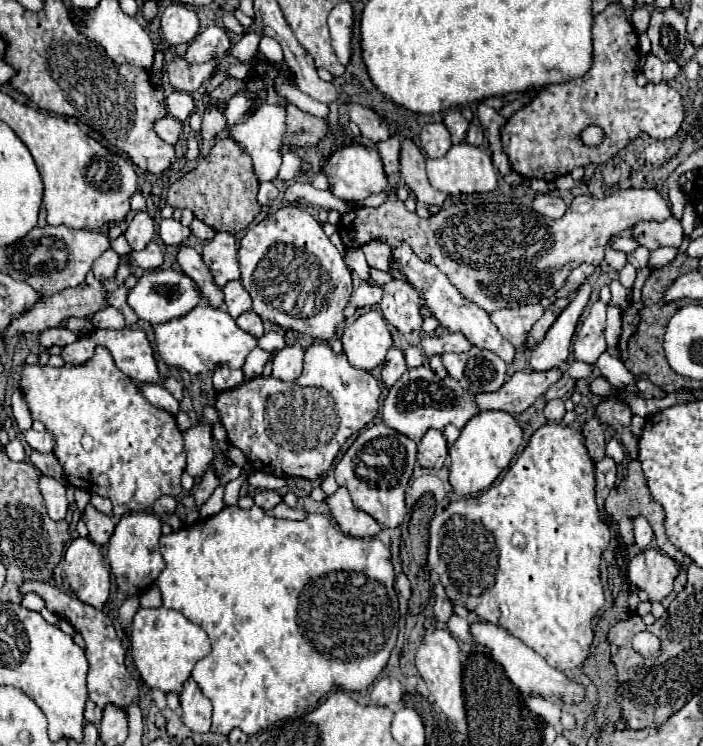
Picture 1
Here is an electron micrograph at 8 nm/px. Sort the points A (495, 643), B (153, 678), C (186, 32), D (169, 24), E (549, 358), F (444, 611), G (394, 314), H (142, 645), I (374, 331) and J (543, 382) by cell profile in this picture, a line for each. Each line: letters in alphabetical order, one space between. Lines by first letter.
A
B H
C D
E
F
G
I
J

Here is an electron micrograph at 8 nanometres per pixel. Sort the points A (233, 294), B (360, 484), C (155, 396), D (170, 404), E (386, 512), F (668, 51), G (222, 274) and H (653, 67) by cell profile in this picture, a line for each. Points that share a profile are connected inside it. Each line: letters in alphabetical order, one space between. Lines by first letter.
A
B E
C D
F
G
H

